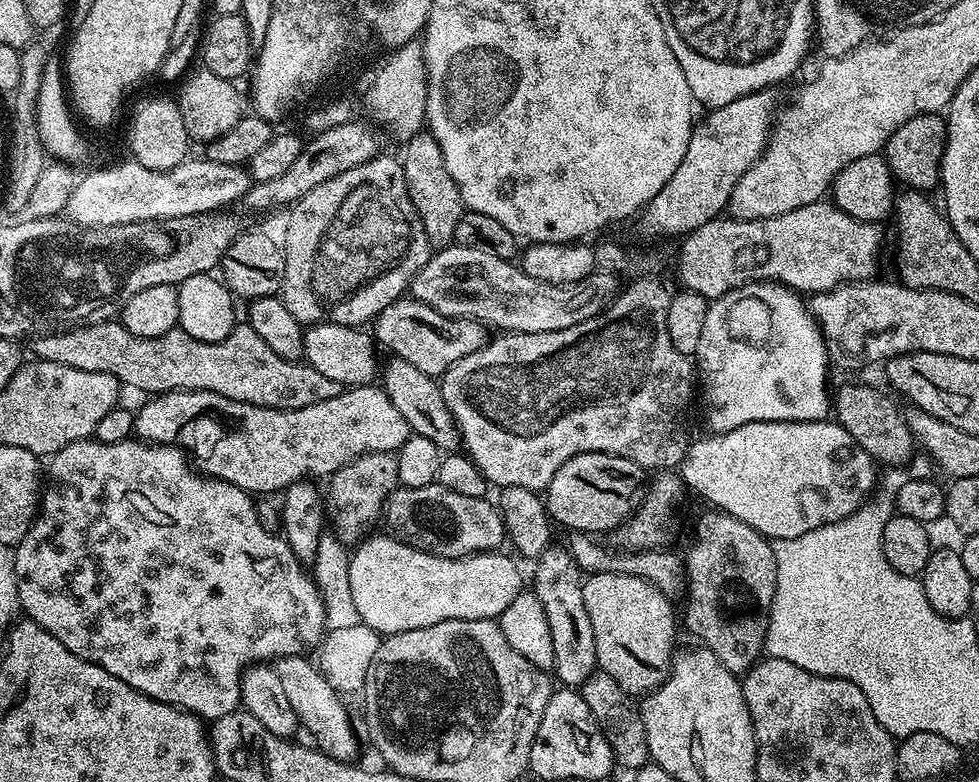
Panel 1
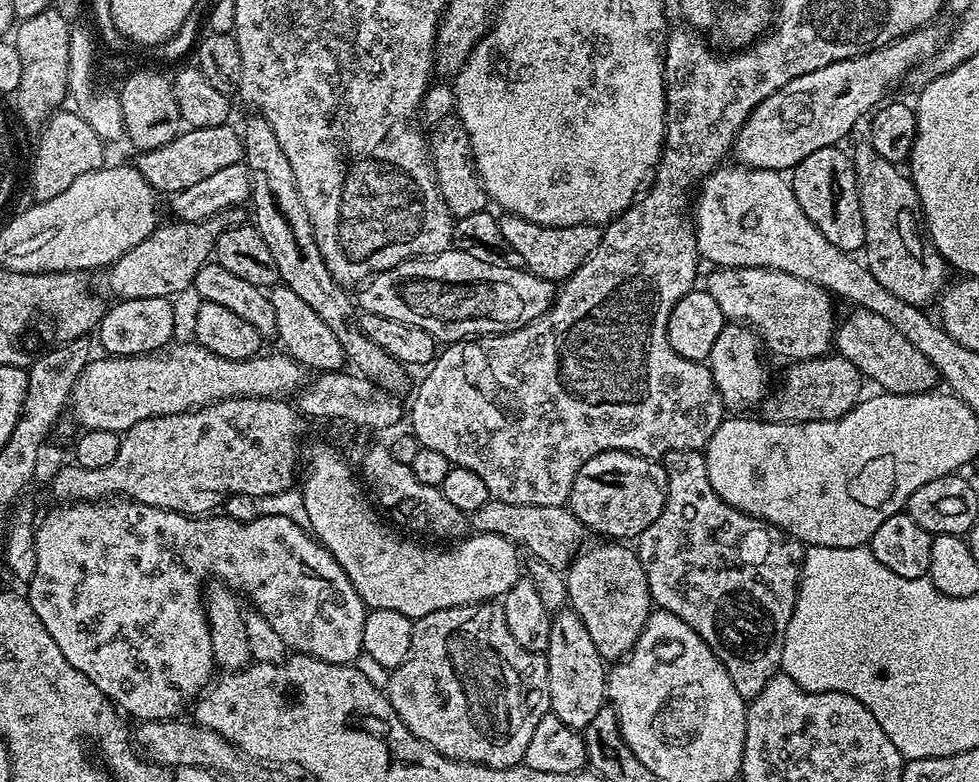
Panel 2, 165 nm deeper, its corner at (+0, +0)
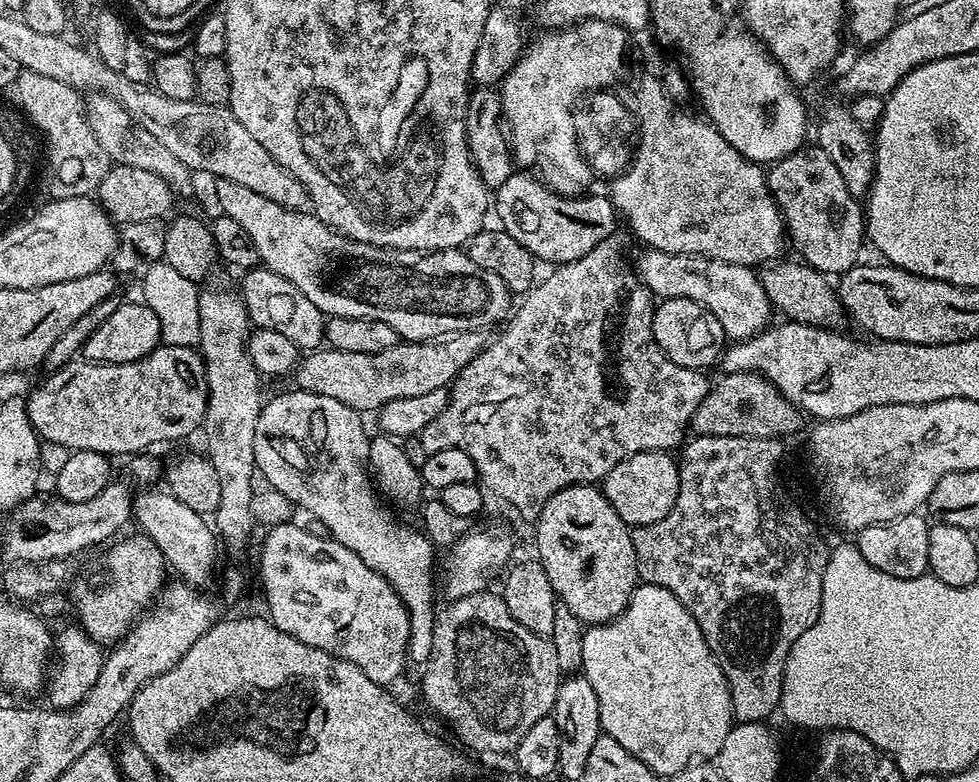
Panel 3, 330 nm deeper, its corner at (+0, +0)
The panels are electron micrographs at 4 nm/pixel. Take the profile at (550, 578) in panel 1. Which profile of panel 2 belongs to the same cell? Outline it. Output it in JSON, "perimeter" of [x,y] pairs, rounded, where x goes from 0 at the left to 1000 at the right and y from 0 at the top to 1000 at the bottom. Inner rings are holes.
{"perimeter":[[[582,775],[564,788],[562,821],[559,831],[562,910],[578,928],[596,934],[605,923],[607,913],[619,900],[619,845],[611,836],[611,826],[599,807],[599,795]]]}

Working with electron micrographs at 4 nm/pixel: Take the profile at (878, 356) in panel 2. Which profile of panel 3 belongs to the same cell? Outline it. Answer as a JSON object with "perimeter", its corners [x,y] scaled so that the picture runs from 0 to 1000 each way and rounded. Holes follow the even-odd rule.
{"perimeter":[[[802,331],[798,335],[789,335],[783,339],[775,349],[778,366],[782,371],[782,376],[787,381],[790,393],[810,414],[826,414],[832,419],[845,419],[847,422],[857,421],[858,413],[864,409],[862,393],[858,389],[858,380],[855,370],[846,364],[847,354],[841,348],[837,348],[834,343],[828,343],[825,336],[815,335],[811,338],[809,334]]]}

